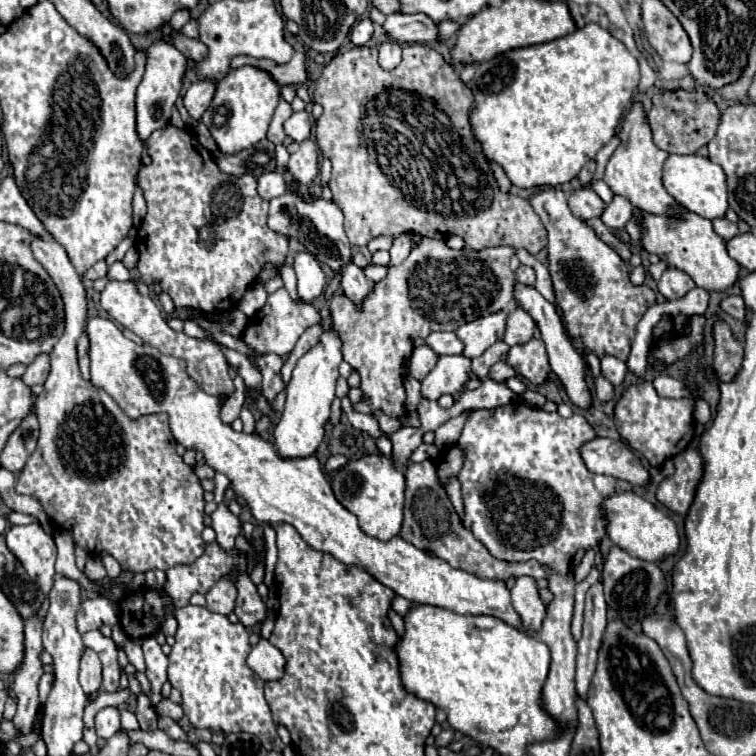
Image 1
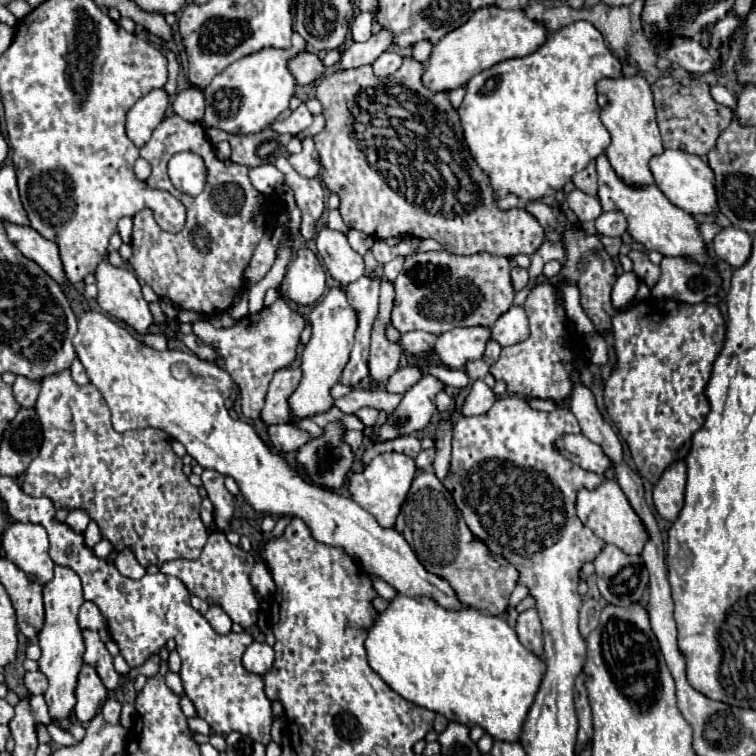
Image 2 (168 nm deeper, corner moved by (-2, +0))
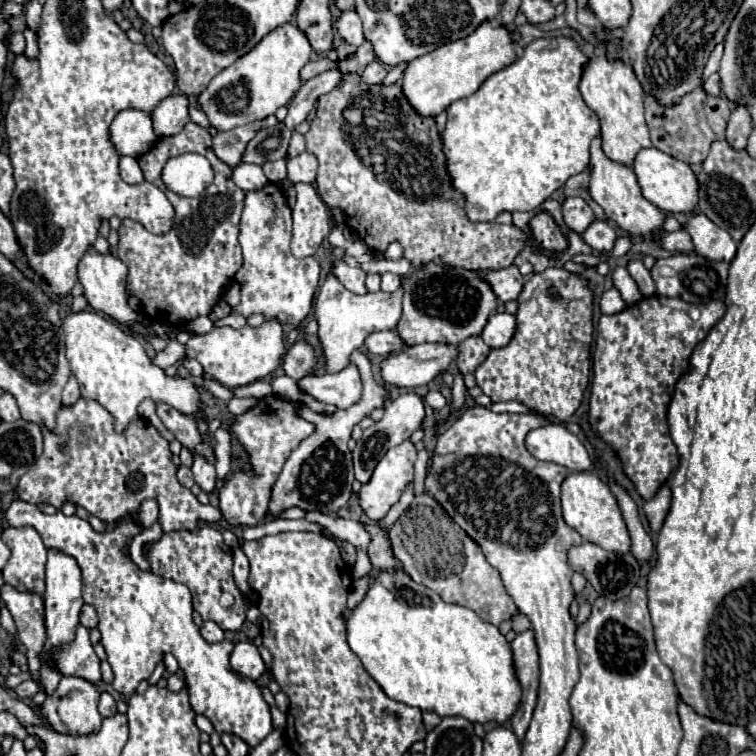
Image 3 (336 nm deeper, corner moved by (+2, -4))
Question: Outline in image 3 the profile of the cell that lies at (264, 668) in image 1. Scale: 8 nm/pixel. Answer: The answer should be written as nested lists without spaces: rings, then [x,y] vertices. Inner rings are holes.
[[[237,642],[235,644],[235,650],[231,652],[231,668],[237,674],[247,676],[251,680],[257,680],[265,672],[263,658],[261,658],[257,646],[251,642]]]

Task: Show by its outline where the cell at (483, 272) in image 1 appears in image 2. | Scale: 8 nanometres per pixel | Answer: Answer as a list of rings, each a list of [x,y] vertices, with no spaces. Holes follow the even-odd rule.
[[[439,250],[409,256],[393,286],[397,296],[391,324],[399,332],[423,330],[441,334],[457,326],[493,326],[493,322],[511,308],[515,296],[509,276],[509,260],[487,252],[455,256]]]

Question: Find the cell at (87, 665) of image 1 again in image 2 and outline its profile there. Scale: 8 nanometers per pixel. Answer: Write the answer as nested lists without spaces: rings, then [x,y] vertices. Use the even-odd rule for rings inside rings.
[[[83,666],[77,678],[77,688],[75,688],[75,718],[81,724],[87,724],[97,712],[99,712],[99,704],[107,698],[107,688],[103,686],[101,678],[97,676],[93,666]]]

